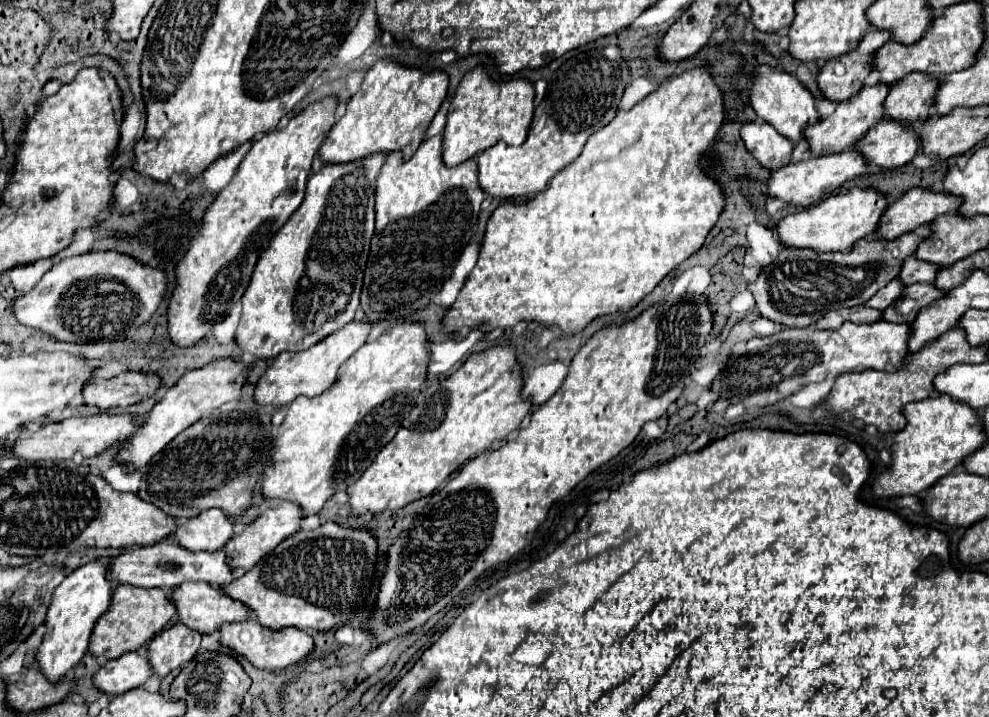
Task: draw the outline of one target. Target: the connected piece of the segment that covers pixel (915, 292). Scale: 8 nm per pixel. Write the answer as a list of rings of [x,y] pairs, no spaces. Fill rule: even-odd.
[[[915,283],[915,285],[907,287],[907,289],[903,291],[901,299],[915,299],[915,301],[917,301],[917,307],[915,307],[911,313],[905,315],[905,323],[911,323],[923,307],[931,305],[931,303],[933,303],[935,299],[939,299],[943,293],[947,293],[947,291],[939,291],[933,283]]]

